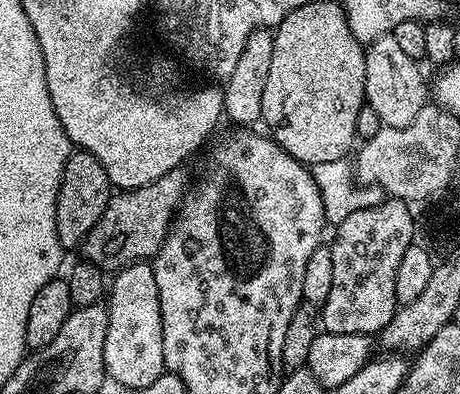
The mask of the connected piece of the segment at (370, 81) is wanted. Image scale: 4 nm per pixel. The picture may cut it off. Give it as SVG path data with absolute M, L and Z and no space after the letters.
M392 36L376 38L368 43L365 51L365 101L379 115L382 126L403 128L419 116L427 104L425 97L430 97L431 90L425 86L418 59L407 56Z

